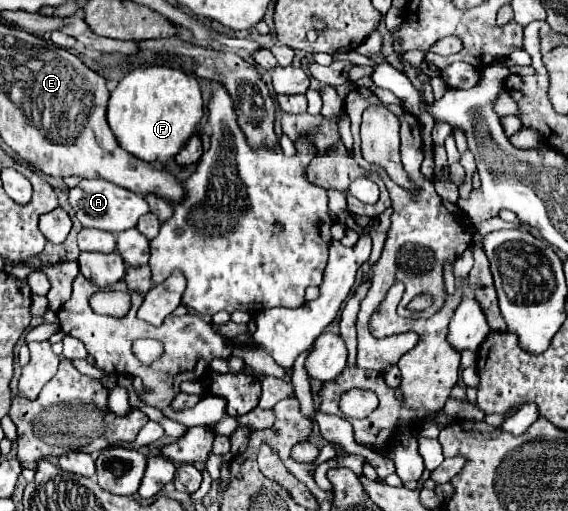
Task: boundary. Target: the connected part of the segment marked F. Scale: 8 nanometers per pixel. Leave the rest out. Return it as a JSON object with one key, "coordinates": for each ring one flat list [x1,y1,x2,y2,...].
{"coordinates":[[141,64,129,70,111,92,107,108,109,126,121,148,151,164,165,164,173,156,177,156,177,164,181,166,197,162,203,154,201,136,195,132,201,116,203,100,197,78,193,74,185,74,181,68,171,68,165,64]]}

